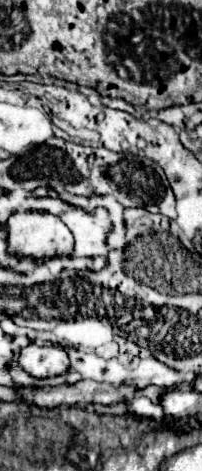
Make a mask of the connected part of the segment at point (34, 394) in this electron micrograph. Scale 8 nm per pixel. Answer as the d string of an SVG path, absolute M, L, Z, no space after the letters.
M79 380L75 384L61 384L61 386L45 386L45 388L19 388L23 400L39 406L39 408L55 408L55 406L85 406L85 404L117 404L117 402L125 402L137 396L147 396L151 402L159 402L161 394L165 392L165 388L161 386L145 386L145 388L137 388L131 384L107 384L107 382L93 382L93 380Z

